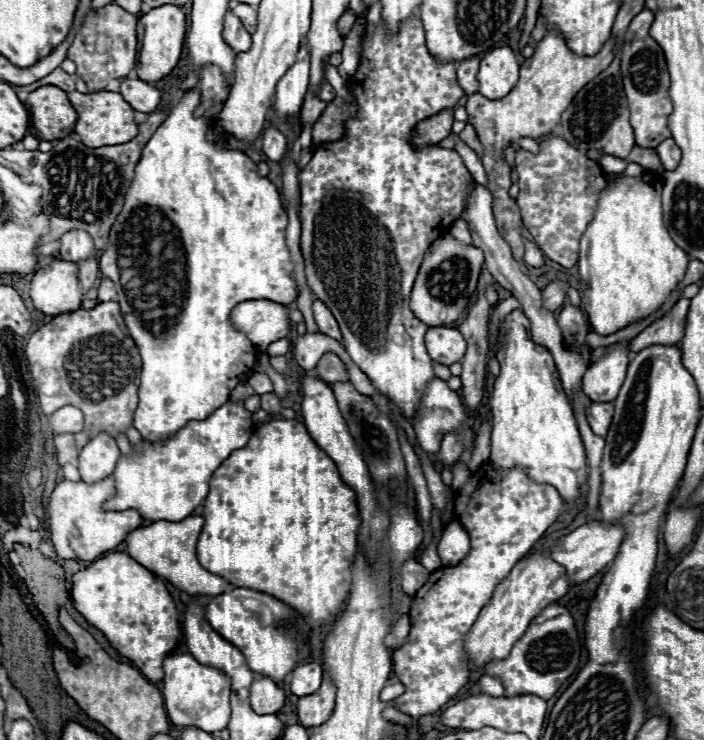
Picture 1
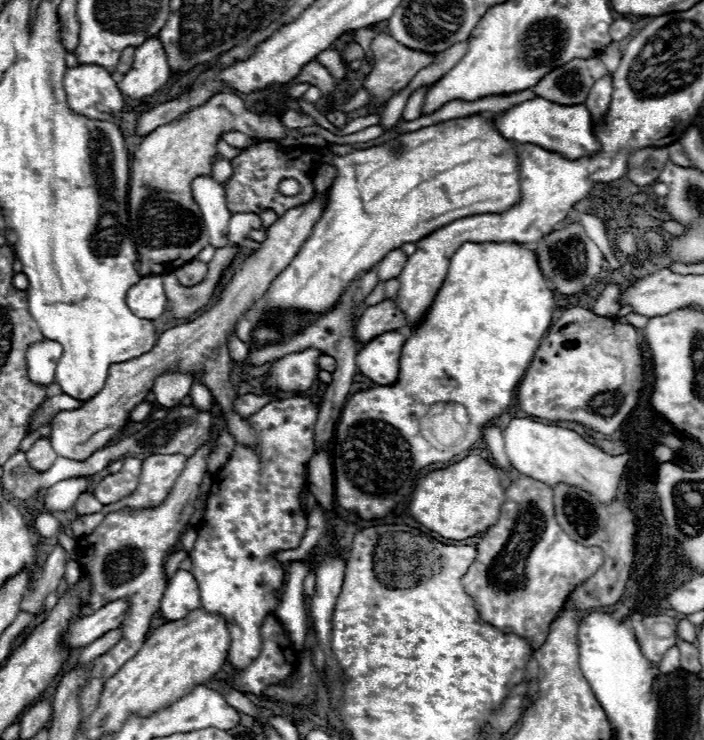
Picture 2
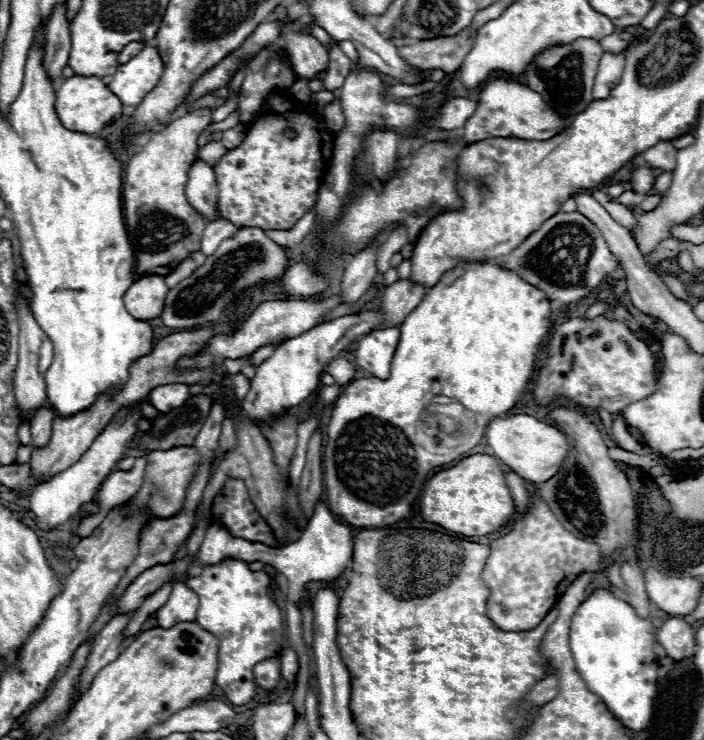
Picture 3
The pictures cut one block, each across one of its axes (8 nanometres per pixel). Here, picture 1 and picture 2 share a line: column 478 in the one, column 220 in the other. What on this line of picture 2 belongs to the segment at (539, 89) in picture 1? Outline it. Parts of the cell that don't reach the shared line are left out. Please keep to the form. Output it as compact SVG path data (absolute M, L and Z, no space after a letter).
M224 92L156 128L134 152L130 162L128 202L132 240L140 256L140 274L172 272L190 262L208 244L206 224L192 196L192 182L198 176L212 176L212 164L218 158L216 144L226 132L234 130L260 140L278 140L286 134L296 136L296 130L288 130L278 118L258 116L246 108L240 96Z

